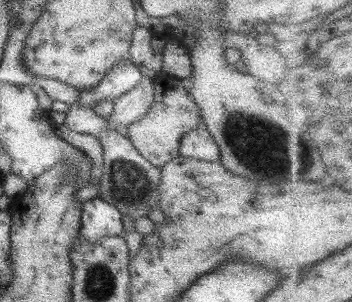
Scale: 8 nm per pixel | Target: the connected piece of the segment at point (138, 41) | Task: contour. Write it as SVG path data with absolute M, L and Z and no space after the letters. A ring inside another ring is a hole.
M136 26L131 33L131 43L128 49L131 62L138 67L143 76L150 79L162 69L162 52L151 48L151 39L149 30Z

